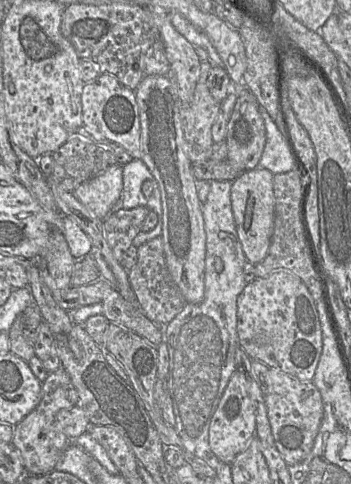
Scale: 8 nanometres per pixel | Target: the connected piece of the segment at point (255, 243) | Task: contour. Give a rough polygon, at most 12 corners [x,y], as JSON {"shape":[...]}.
{"shape":[[243,171],[231,206],[243,252],[262,262],[274,232],[274,174]]}

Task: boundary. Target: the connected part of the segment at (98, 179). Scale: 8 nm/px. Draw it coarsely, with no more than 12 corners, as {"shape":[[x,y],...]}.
{"shape":[[116,164],[73,194],[104,220],[119,203],[123,166]]}

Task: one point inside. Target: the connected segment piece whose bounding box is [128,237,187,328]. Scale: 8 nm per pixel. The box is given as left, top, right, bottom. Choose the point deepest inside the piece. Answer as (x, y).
(160, 299)

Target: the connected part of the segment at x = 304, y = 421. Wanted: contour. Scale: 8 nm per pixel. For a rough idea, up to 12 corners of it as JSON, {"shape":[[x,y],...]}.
{"shape":[[269,368],[263,398],[290,466],[311,453],[323,419],[313,382]]}

